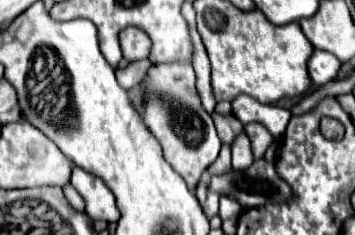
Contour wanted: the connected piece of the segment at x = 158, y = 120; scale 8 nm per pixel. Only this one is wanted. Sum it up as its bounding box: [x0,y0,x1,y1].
[145,63,221,193]

